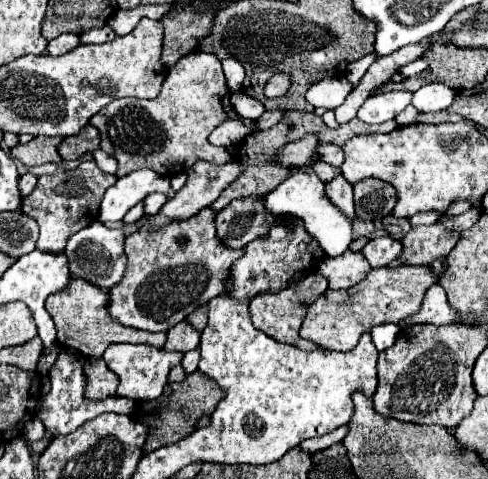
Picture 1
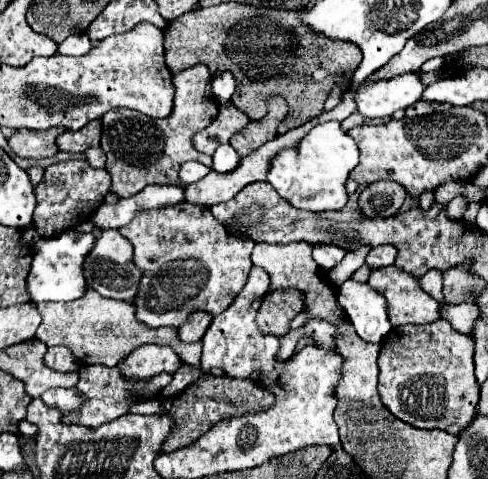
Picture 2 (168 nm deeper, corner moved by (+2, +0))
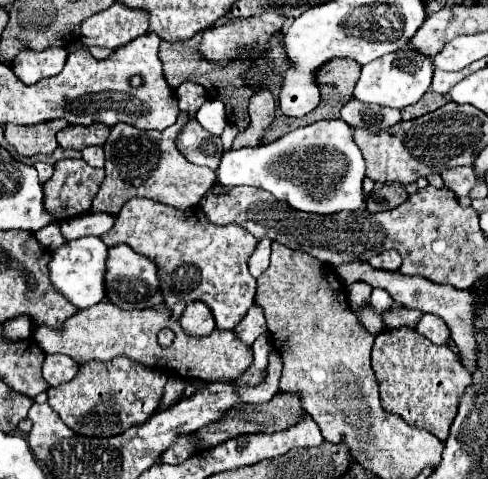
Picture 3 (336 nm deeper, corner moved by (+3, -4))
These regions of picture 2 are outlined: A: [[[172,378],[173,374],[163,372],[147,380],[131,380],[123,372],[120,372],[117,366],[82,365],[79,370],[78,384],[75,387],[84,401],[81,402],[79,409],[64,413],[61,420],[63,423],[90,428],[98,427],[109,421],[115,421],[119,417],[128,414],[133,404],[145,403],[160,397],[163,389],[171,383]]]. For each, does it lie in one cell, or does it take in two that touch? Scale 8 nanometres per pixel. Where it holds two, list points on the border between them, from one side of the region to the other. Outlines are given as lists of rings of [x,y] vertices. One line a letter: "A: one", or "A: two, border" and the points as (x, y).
A: one

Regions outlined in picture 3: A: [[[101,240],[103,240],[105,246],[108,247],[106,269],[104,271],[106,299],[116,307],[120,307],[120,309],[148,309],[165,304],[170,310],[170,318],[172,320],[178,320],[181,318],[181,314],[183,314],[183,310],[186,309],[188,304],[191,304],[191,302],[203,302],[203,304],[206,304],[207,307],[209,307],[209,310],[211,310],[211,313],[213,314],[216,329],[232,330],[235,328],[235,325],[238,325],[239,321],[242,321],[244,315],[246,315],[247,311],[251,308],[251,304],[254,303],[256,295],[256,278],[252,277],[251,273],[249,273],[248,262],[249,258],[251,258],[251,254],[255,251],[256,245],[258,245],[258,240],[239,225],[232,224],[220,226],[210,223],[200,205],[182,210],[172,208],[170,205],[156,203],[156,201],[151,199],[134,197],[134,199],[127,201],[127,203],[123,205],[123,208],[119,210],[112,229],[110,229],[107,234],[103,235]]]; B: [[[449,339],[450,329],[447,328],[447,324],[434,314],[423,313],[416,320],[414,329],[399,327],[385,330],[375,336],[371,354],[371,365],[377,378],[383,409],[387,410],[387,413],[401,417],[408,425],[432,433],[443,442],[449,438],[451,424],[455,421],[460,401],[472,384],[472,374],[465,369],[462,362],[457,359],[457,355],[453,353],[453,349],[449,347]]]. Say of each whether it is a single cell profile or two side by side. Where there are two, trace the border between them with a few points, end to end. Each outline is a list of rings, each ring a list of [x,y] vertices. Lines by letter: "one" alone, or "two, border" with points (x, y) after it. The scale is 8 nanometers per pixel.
A: two, border (108, 247), (122, 242), (140, 255), (146, 256), (156, 266), (158, 287), (164, 303)
B: two, border (414, 330), (434, 343), (447, 344)

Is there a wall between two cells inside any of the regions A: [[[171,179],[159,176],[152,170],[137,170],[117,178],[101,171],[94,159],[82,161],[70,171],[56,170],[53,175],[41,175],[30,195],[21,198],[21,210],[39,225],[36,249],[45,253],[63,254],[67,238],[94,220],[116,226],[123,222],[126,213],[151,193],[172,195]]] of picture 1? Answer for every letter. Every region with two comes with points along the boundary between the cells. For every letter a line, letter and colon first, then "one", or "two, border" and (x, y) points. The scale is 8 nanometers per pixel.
A: two, border (117, 178), (115, 183), (103, 193), (97, 216), (98, 219)

